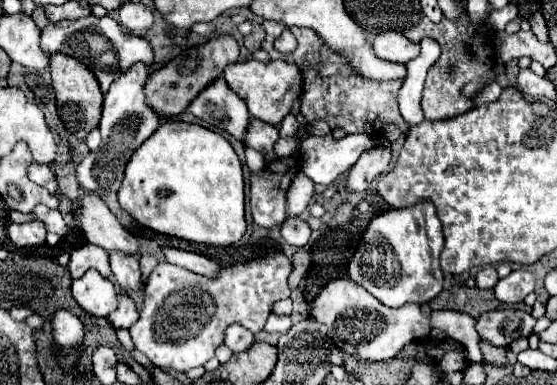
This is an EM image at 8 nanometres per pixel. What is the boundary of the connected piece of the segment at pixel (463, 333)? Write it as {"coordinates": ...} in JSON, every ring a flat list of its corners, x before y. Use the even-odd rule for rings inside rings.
{"coordinates":[[432,311,430,313,432,329,444,329,450,339,464,345,468,352,467,363,480,363,482,352,480,350,480,335,476,333,476,319,468,317,466,313,456,311]]}

